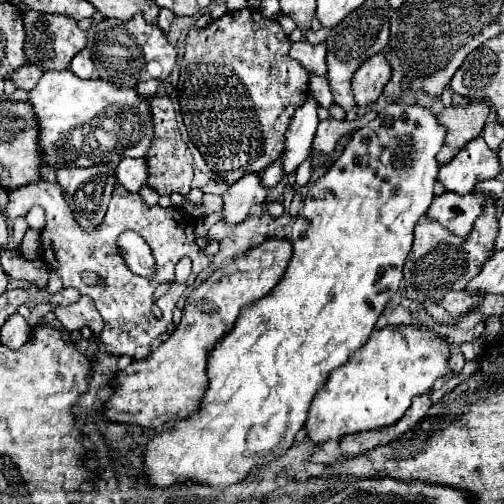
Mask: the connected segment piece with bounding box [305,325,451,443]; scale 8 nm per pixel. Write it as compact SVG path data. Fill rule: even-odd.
M423 325L386 326L374 330L369 341L339 369L331 371L325 387L315 395L307 417L307 437L313 443L341 439L349 433L373 431L403 417L411 399L425 395L449 371L449 343Z

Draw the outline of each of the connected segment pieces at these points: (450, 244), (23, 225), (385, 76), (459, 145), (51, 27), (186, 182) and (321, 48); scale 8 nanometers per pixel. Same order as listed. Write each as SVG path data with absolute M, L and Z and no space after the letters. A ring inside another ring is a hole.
M489 201L483 207L481 215L477 217L477 221L467 237L453 235L449 229L445 229L437 221L429 219L427 215L423 215L415 225L413 249L403 267L405 291L407 291L409 299L413 299L413 301L441 299L441 297L445 297L447 291L465 289L467 283L481 271L481 267L489 259L491 251L495 251L497 233L499 233L499 219L497 219L495 201ZM413 261L415 261L415 271L413 271Z
M17 217L17 219L13 219L13 237L15 237L15 249L19 251L19 247L21 247L21 239L23 239L23 235L25 235L25 231L27 231L27 219L25 217Z
M381 53L369 57L353 75L353 93L357 105L373 103L381 93L387 81L391 79L391 67Z
M483 101L445 107L439 115L439 123L447 127L447 135L441 151L437 153L437 161L441 165L451 161L469 141L479 137L487 115L489 105Z
M27 11L23 21L27 29L27 59L33 65L41 65L45 69L67 69L71 57L87 45L87 31L79 29L73 17Z
M151 97L151 113L155 123L155 137L151 141L151 149L147 153L147 165L149 165L149 179L147 185L157 189L161 195L169 193L189 193L191 181L193 181L193 155L185 141L181 139L173 103L169 97Z
M299 41L291 45L291 57L297 59L309 75L325 75L327 73L327 65L325 65L325 53L327 47L325 43L309 43L309 41Z

